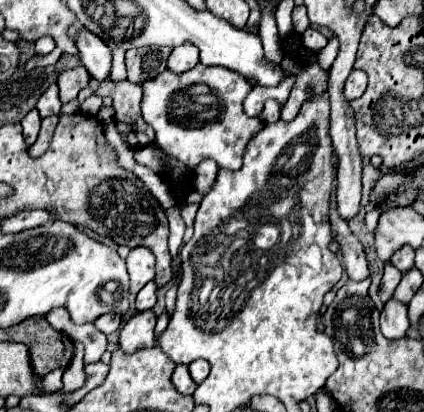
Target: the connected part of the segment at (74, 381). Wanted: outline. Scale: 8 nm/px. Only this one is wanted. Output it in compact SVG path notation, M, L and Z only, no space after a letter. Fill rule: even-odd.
M82 345L74 351L74 357L68 365L68 369L64 371L62 375L62 383L64 387L58 391L58 393L74 393L78 391L80 387L84 387L84 381L86 381L86 373L84 373L84 363L82 363L82 355L84 355L84 349Z

